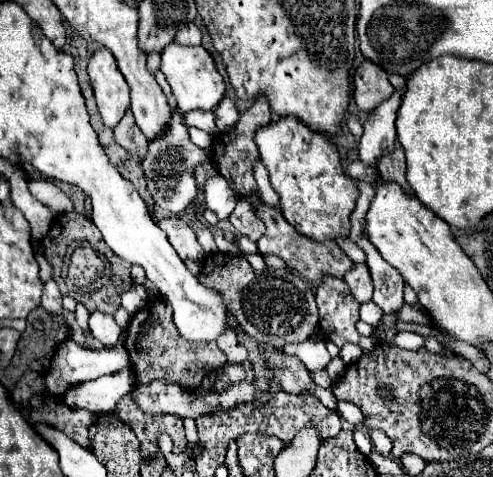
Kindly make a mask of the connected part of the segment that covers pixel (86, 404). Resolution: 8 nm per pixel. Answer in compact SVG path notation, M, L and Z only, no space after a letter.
M132 369L114 375L104 375L96 381L86 381L64 393L64 401L72 409L88 409L98 415L112 415L116 401L126 395L134 385Z

